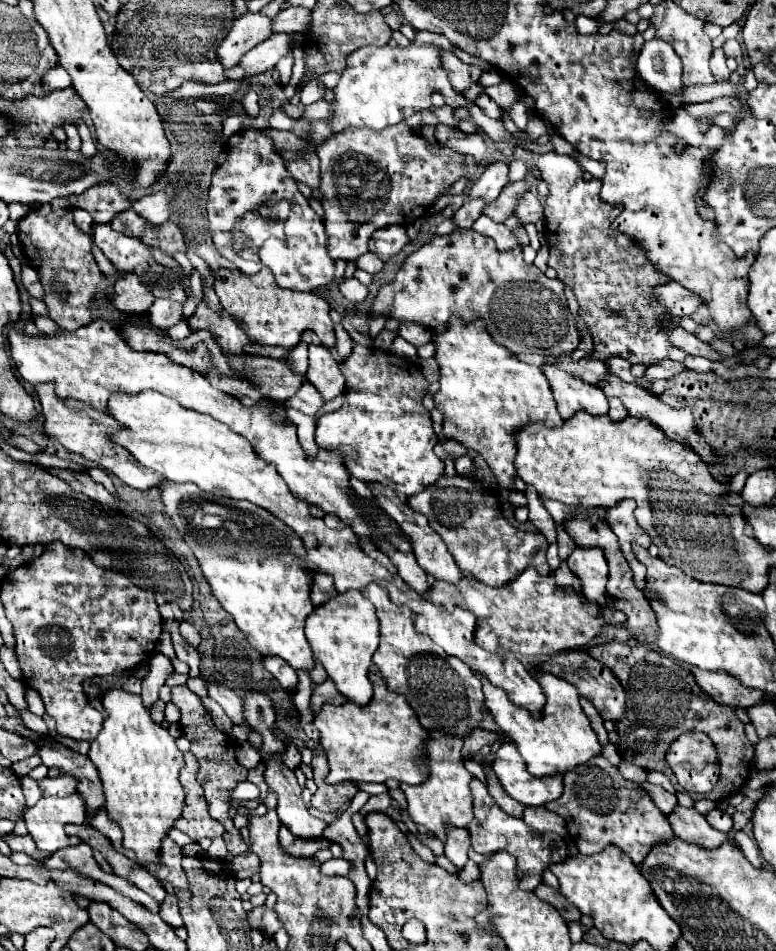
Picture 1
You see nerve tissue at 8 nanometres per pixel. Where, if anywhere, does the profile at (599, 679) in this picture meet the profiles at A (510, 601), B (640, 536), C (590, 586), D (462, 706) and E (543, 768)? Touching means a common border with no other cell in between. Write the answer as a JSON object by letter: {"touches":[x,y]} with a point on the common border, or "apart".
{"A":{"touches":[570,649]},"B":"apart","C":"apart","D":"apart","E":{"touches":[560,678]}}

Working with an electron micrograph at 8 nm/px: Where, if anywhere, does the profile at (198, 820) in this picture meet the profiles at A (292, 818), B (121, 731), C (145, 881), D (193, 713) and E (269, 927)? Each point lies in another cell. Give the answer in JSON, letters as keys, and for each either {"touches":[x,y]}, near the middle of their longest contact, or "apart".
{"A":"apart","B":{"touches":[181,811]},"C":"apart","D":{"touches":[211,815]},"E":"apart"}

